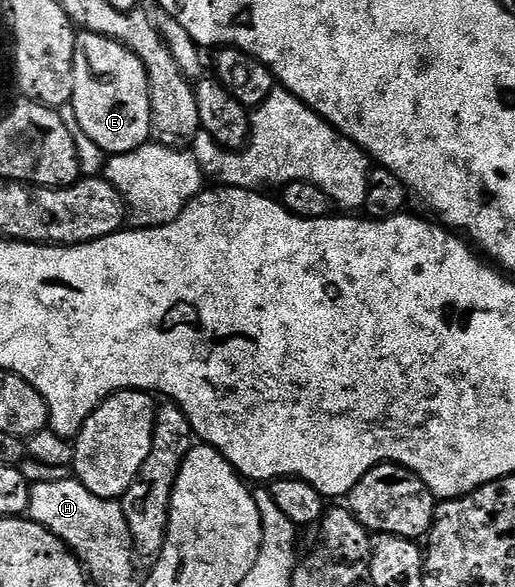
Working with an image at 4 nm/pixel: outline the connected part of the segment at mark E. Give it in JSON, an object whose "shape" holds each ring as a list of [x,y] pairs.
{"shape":[[[79,31],[76,35],[74,51],[74,95],[72,115],[77,131],[83,132],[102,151],[110,156],[122,155],[147,143],[151,139],[150,130],[150,83],[146,67],[141,58],[131,48],[125,48],[118,40],[101,36],[95,32]]]}

